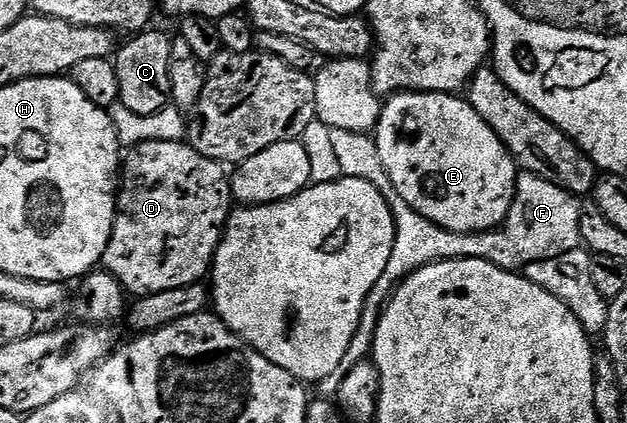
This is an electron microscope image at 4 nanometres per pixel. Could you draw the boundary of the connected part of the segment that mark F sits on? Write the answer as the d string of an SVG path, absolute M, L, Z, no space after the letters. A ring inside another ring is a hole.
M339 128L329 130L327 136L329 150L341 169L340 173L346 178L367 180L367 184L375 184L375 188L379 188L383 200L387 200L391 208L396 230L391 260L387 260L383 276L379 276L375 288L371 288L367 296L361 313L361 323L347 348L347 356L343 356L341 361L342 371L349 371L370 357L377 325L393 291L424 266L447 260L487 260L504 270L521 272L527 264L535 264L535 260L551 260L582 245L579 232L581 202L563 188L540 178L538 174L522 173L518 177L515 200L511 204L508 216L497 229L485 230L481 234L451 232L447 228L439 228L439 224L415 212L415 208L411 208L411 204L407 204L407 200L399 196L399 192L387 176L387 168L383 168L383 160L379 160L379 144L372 133L347 132L347 128Z

